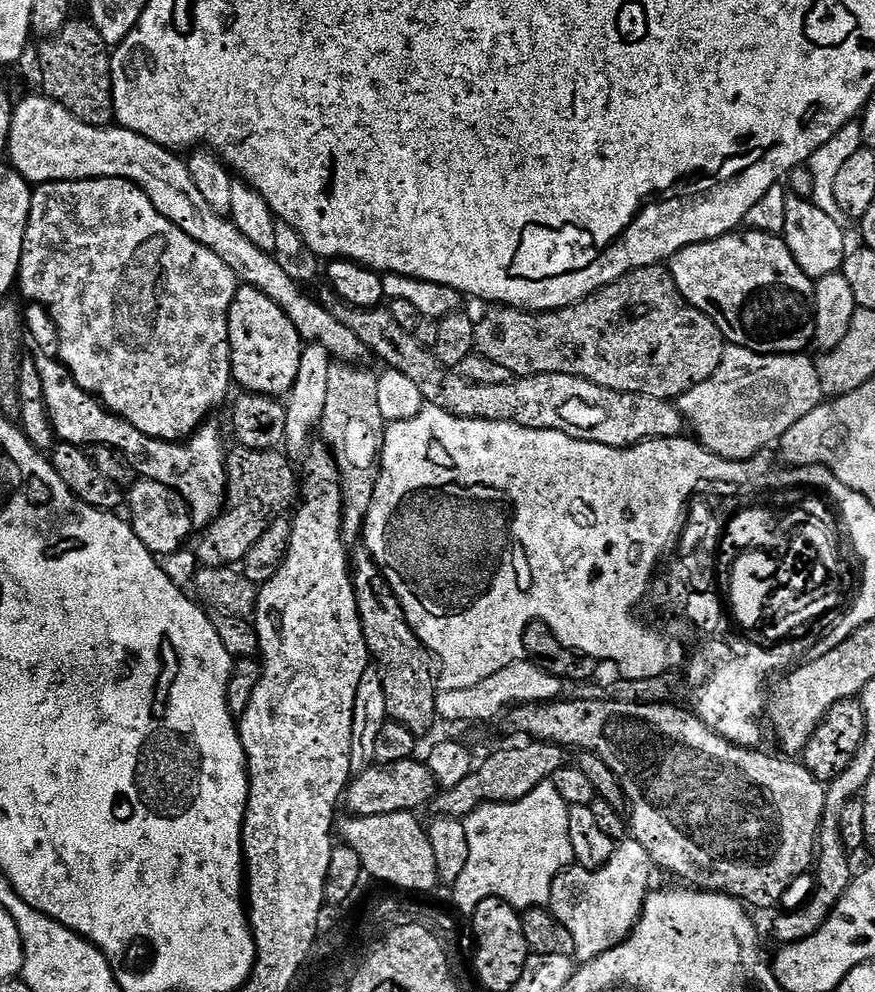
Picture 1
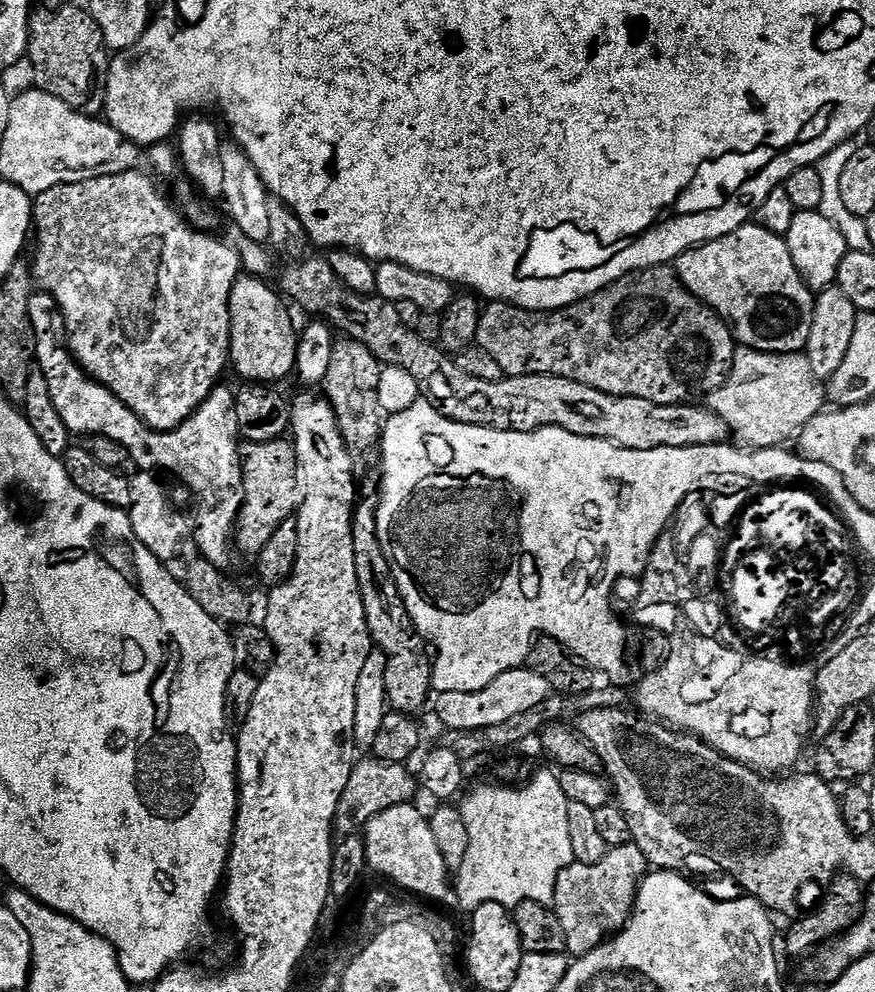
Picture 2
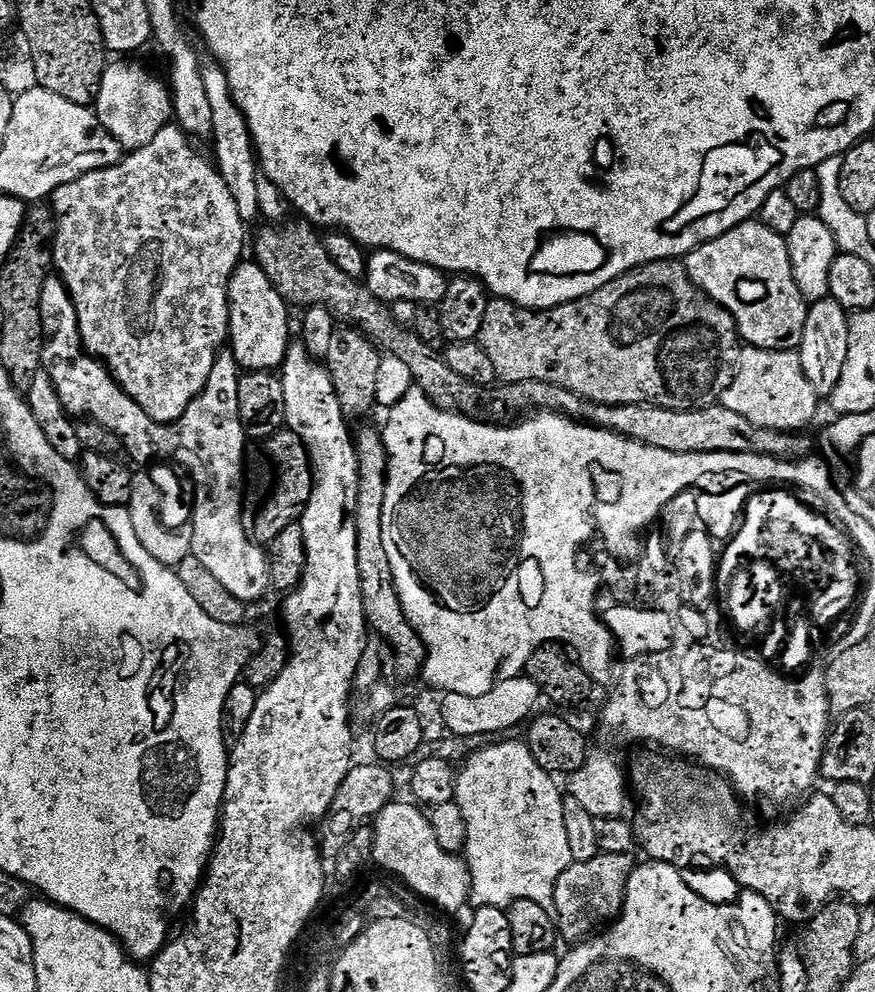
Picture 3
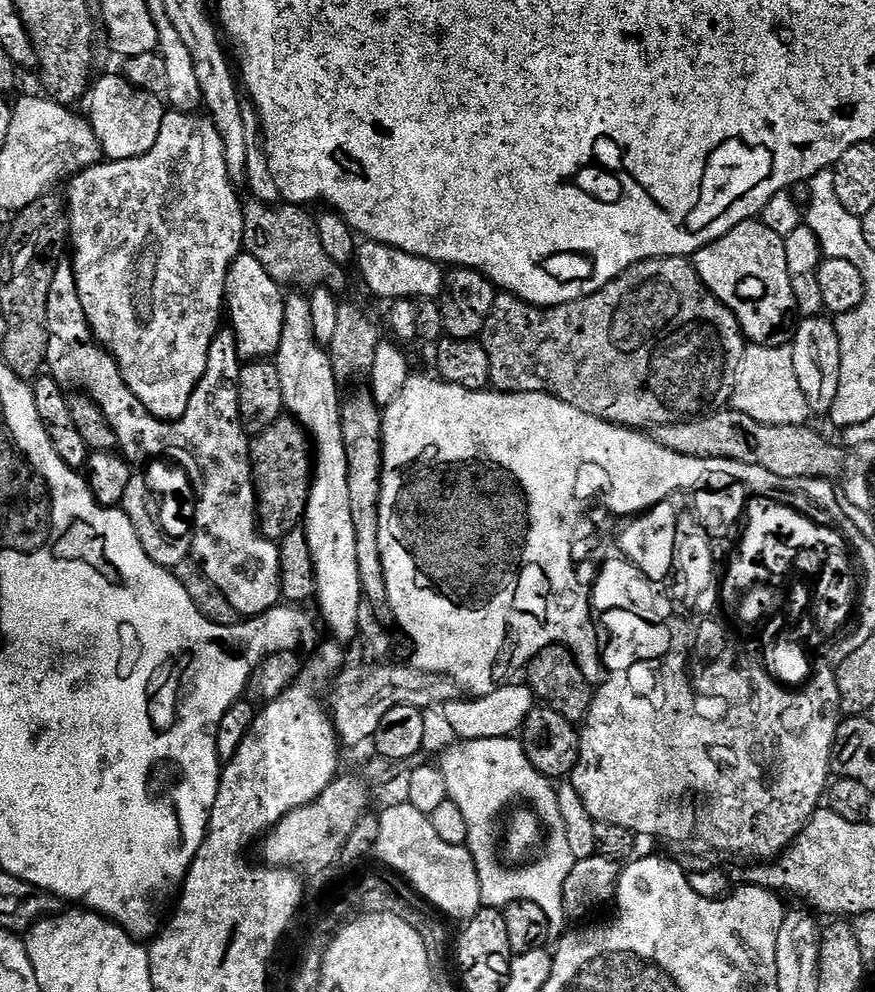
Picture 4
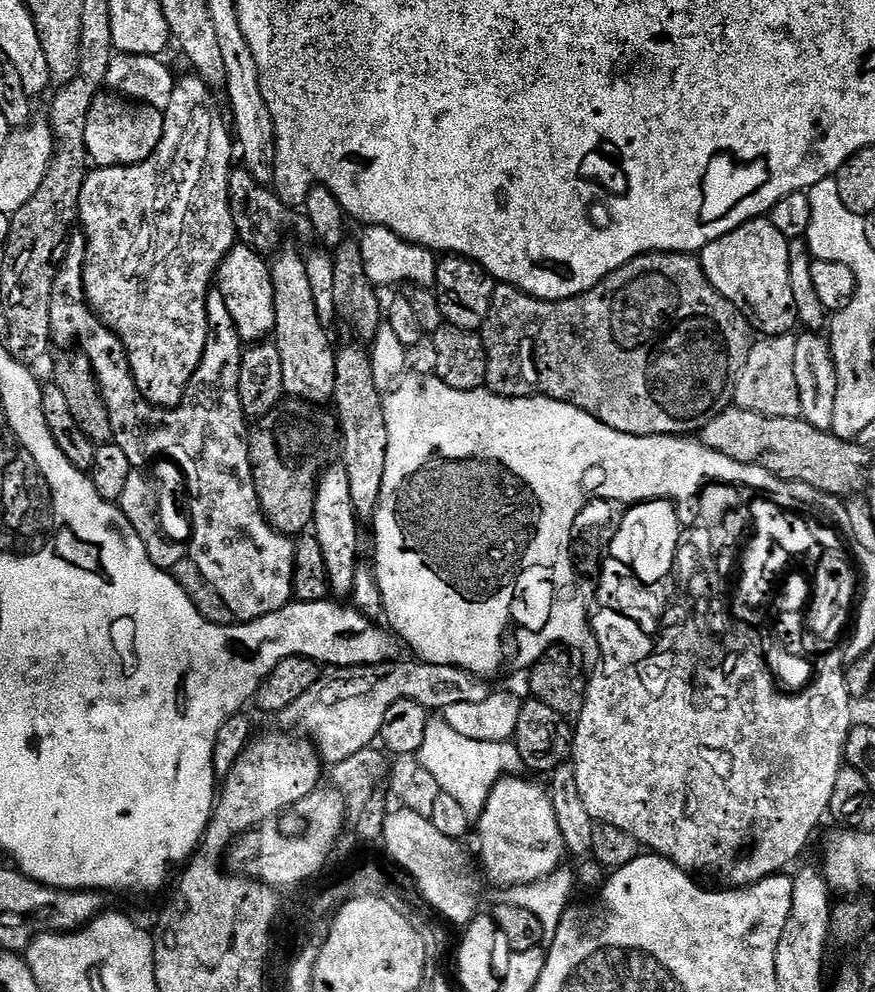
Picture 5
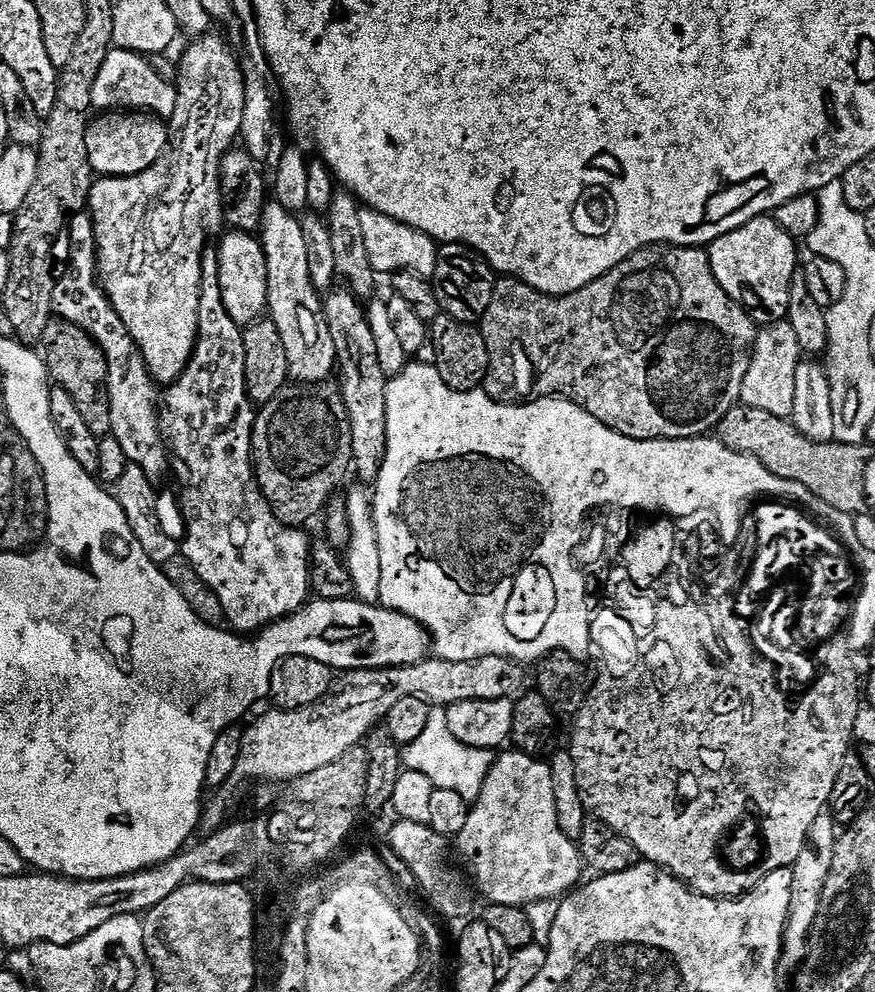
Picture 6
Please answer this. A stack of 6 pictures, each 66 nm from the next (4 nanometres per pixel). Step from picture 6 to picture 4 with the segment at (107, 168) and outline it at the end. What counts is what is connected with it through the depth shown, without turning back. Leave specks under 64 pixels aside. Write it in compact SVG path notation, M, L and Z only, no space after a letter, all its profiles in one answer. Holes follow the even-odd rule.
M120 74L104 76L98 80L91 85L90 95L86 100L86 119L98 138L101 153L108 160L129 160L146 154L150 146L158 142L166 111L165 101L155 92L137 88L131 80L124 79Z

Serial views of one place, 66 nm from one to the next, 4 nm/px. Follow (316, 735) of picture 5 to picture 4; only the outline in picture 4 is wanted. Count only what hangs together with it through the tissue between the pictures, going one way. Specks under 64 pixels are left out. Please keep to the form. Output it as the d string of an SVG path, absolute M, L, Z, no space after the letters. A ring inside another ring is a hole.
M381 662L368 667L359 666L360 668L345 667L331 685L333 688L330 715L336 725L336 735L341 745L371 741L382 718L396 706L412 706L423 710L436 707L439 709L451 700L461 699L462 689L456 685L454 678L446 674L418 670L408 662L392 663Z

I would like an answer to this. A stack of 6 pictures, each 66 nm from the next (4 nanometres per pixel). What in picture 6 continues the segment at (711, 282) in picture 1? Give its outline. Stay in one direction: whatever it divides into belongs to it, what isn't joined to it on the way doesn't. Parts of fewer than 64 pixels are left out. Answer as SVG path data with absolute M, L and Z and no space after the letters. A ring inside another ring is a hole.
M766 215L756 216L730 234L722 234L722 238L707 245L706 251L714 278L718 278L722 290L726 290L731 300L737 300L753 313L765 312L768 318L777 321L788 315L792 281L798 275L796 248L797 241L778 226L775 218Z

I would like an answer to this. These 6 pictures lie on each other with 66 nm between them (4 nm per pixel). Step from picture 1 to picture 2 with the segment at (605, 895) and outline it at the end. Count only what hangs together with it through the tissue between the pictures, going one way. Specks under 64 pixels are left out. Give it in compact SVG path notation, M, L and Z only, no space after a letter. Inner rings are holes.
M633 843L609 848L598 862L582 864L573 862L554 886L554 909L562 931L566 934L566 952L569 957L579 958L590 954L599 944L616 935L628 925L632 907L636 905L636 892L644 880L650 865L648 859Z

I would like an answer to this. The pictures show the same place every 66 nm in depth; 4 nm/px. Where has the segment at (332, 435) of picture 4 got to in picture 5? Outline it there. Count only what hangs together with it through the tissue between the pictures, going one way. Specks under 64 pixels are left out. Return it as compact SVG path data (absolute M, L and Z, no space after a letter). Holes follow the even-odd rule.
M283 252L275 257L276 261L271 261L270 267L276 319L274 343L282 356L284 391L289 397L307 400L313 406L324 406L331 401L334 390L337 349L332 348L329 329L318 318L318 310L314 310L314 290L310 290L310 278L306 278L305 257L296 252ZM343 467L330 468L321 475L320 483L316 486L316 501L311 527L314 529L314 535L318 538L324 555L327 583L335 595L337 592L338 595L346 598L351 595L352 583L358 567L358 561L356 561L358 517L350 502L350 482L346 478Z

